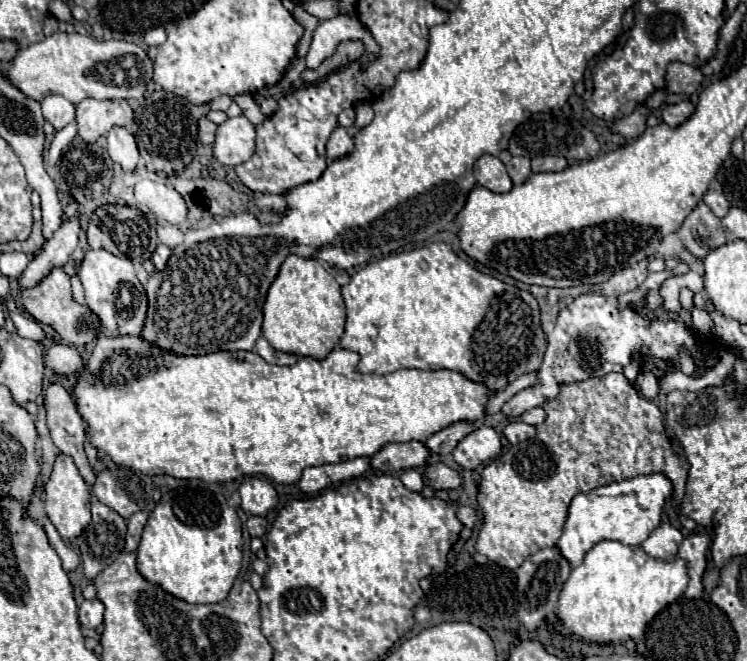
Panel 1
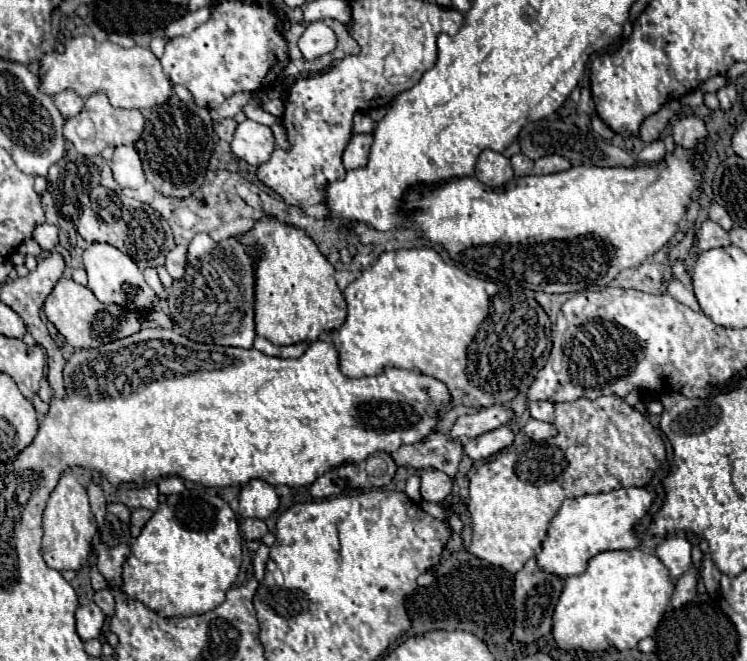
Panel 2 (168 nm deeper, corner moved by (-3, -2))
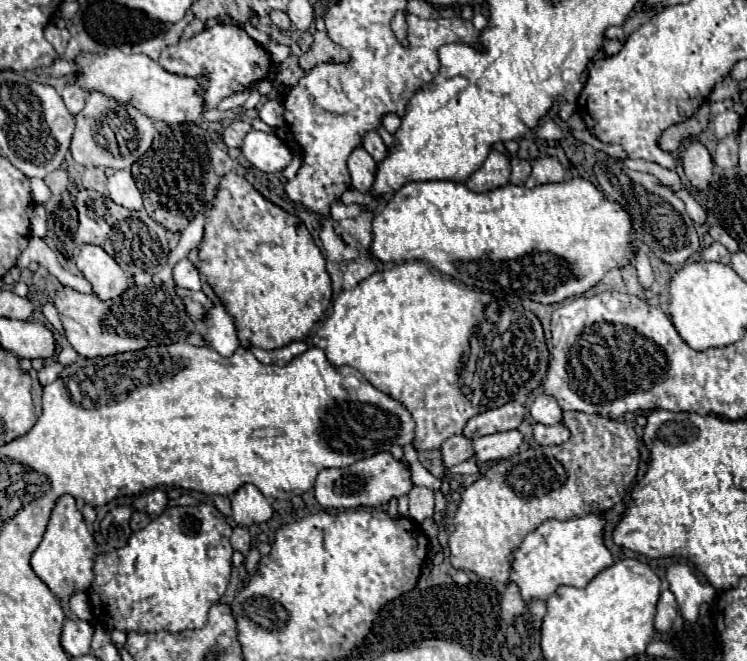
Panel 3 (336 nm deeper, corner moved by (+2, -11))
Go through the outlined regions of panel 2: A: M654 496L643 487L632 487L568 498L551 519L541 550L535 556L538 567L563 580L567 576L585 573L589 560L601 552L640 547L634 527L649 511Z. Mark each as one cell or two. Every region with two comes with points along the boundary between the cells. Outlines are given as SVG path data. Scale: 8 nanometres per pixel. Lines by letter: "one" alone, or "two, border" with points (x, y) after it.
A: one

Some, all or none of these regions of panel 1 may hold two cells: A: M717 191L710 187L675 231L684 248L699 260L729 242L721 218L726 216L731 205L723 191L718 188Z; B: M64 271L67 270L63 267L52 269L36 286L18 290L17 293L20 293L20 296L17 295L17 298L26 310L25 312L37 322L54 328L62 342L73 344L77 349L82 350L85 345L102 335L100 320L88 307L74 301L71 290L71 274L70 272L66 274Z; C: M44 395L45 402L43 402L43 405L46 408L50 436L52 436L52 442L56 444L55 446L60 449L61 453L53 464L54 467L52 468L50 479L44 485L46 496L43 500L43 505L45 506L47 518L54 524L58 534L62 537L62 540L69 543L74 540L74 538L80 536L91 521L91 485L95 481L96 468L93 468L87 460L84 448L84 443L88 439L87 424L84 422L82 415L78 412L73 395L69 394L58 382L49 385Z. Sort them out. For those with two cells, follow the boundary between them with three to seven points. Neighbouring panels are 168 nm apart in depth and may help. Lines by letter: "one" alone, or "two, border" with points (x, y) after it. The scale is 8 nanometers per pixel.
A: two, border (702, 199), (710, 209), (720, 219)
B: one
C: two, border (61, 453), (65, 453), (73, 460), (80, 475), (90, 485)

